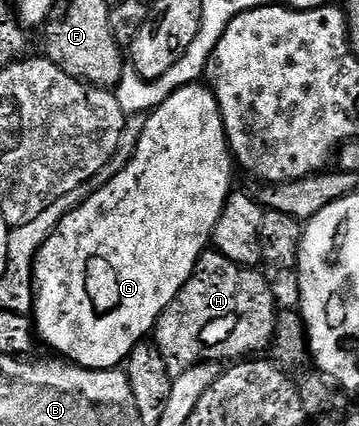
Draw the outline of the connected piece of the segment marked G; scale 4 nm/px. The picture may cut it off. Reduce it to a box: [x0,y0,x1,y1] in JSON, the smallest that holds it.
[31,82,235,368]

